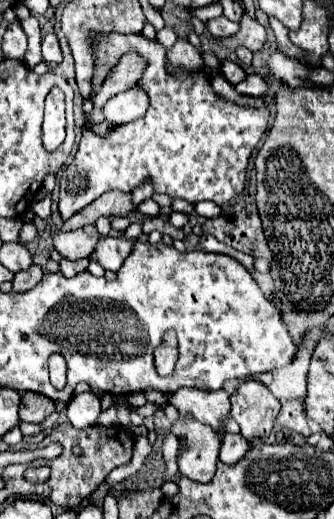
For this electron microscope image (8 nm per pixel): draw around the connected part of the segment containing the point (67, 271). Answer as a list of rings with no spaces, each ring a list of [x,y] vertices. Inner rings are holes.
[[[62,258],[62,260],[60,260],[60,272],[62,272],[64,276],[68,276],[68,278],[70,278],[70,276],[76,276],[78,272],[84,272],[84,270],[86,270],[88,262],[90,262],[88,258],[76,260],[76,262],[74,262],[74,260],[64,260],[64,258]]]

